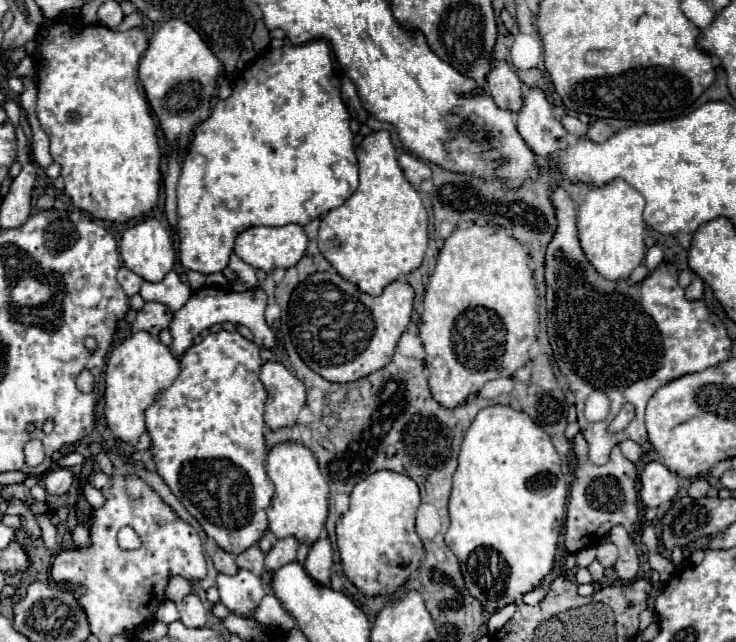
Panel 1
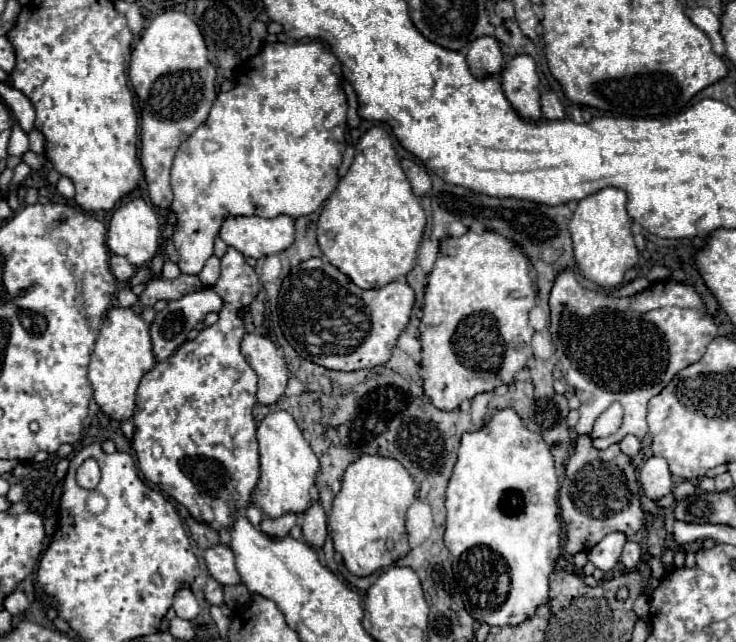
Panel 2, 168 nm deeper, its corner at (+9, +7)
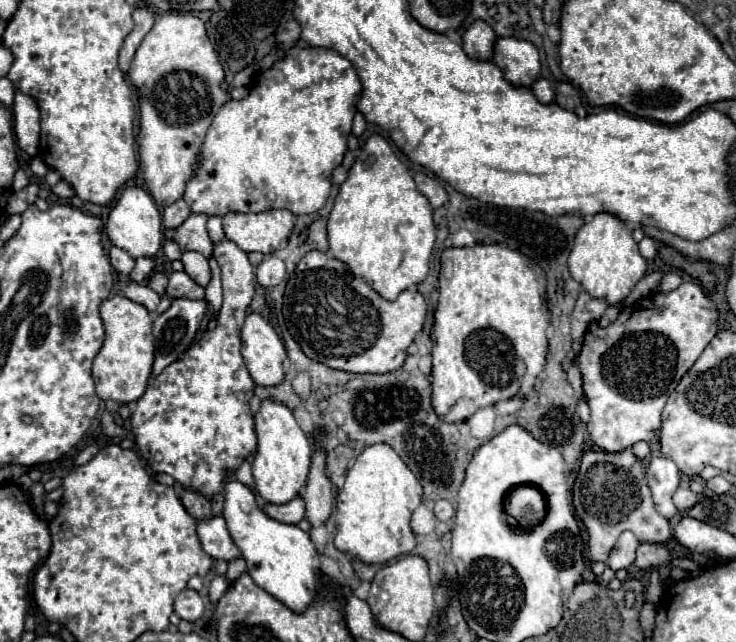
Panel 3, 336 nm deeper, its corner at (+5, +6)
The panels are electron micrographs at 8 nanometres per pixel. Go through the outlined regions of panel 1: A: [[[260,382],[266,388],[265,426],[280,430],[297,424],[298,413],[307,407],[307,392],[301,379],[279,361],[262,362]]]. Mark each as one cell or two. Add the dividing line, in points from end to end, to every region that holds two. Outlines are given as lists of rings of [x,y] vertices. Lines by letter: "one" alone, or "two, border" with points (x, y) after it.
A: one

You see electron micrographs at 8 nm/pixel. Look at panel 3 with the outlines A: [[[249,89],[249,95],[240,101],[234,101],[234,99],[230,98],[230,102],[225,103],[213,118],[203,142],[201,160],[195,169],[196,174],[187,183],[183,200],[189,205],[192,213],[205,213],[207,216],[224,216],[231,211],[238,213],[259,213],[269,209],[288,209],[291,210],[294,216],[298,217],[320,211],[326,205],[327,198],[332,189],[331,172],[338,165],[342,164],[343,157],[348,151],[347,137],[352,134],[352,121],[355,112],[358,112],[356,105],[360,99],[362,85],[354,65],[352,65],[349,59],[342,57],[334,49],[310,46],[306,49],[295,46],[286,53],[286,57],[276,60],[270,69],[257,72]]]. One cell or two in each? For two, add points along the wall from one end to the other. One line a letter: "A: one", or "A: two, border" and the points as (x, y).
A: one

